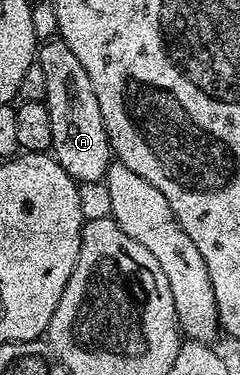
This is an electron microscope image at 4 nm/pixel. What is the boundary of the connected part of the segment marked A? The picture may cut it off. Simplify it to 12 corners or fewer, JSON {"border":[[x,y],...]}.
{"border":[[59,38],[39,45],[51,155],[81,185],[114,153],[90,74]]}

